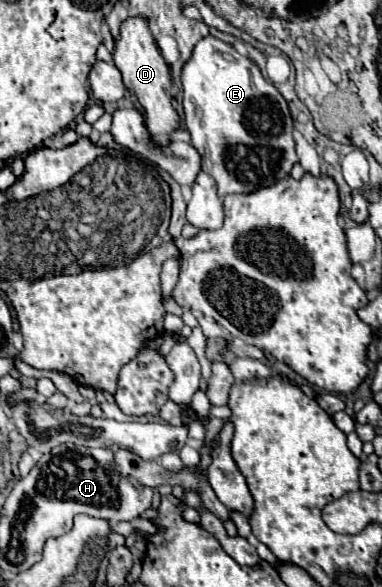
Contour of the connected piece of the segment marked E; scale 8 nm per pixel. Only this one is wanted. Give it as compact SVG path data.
M207 36L195 46L191 60L183 66L181 84L185 122L191 134L191 144L203 158L203 170L217 180L219 196L225 198L227 194L251 194L259 188L273 186L277 180L291 174L291 168L297 162L293 120L285 98L271 82L261 76L253 60L241 56L233 46Z

